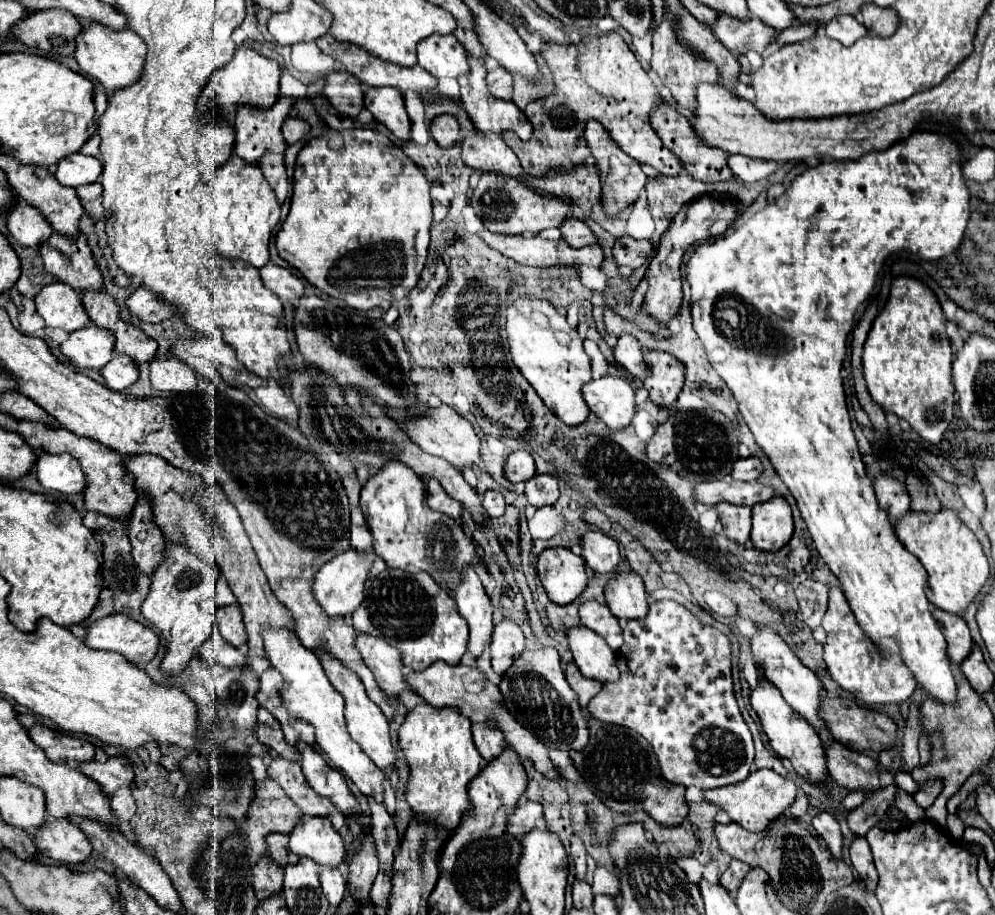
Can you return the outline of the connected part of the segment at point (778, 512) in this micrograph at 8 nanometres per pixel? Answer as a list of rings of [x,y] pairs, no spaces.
[[[780,497],[752,507],[752,533],[750,541],[760,551],[780,551],[794,533],[790,505]]]

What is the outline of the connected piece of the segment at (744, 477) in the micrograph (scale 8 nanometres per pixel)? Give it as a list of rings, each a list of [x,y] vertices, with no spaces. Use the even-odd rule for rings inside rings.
[[[748,457],[748,459],[738,459],[734,463],[734,469],[732,469],[732,479],[734,481],[756,481],[762,473],[762,463],[758,457]]]

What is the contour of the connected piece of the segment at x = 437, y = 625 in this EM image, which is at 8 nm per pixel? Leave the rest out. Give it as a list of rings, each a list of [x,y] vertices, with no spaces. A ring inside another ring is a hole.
[[[386,569],[376,577],[366,579],[366,599],[352,613],[354,629],[380,637],[396,647],[404,667],[422,671],[436,661],[458,665],[468,643],[468,625],[458,615],[452,597],[434,583],[428,573],[406,573]]]

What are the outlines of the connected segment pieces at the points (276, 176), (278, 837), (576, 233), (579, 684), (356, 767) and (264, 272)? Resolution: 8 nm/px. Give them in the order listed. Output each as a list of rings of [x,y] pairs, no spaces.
[[[274,153],[264,155],[260,159],[260,169],[262,169],[266,181],[270,183],[272,191],[276,193],[278,203],[282,205],[288,195],[288,177],[286,177],[286,169],[284,169],[284,157],[274,155]]]
[[[272,833],[268,835],[268,857],[278,865],[278,867],[286,867],[288,863],[298,863],[298,855],[292,853],[290,859],[290,851],[288,851],[288,835],[282,833]]]
[[[570,217],[566,219],[562,225],[560,225],[560,231],[562,231],[562,237],[566,239],[566,243],[570,247],[584,247],[584,245],[592,245],[596,243],[596,237],[592,235],[592,231],[578,219]]]
[[[568,663],[568,667],[566,667],[566,681],[568,681],[570,687],[576,691],[582,709],[586,709],[588,703],[590,703],[590,699],[602,689],[602,685],[596,683],[594,679],[586,679],[586,677],[578,671],[578,667],[576,667],[574,663]]]
[[[264,627],[262,629],[264,639],[264,651],[270,661],[270,665],[284,677],[284,687],[280,689],[280,699],[284,707],[300,721],[310,723],[316,731],[316,743],[318,747],[328,755],[328,759],[348,775],[354,785],[364,793],[374,797],[376,801],[382,801],[382,779],[386,777],[374,763],[360,751],[358,743],[354,743],[346,731],[344,721],[344,699],[340,693],[328,683],[328,677],[324,675],[324,669],[320,665],[320,659],[302,647],[294,631],[282,629],[282,627]]]
[[[266,263],[260,269],[260,277],[264,285],[276,293],[282,301],[292,301],[304,295],[304,283],[296,275],[292,275],[288,269],[278,267],[274,263]]]

